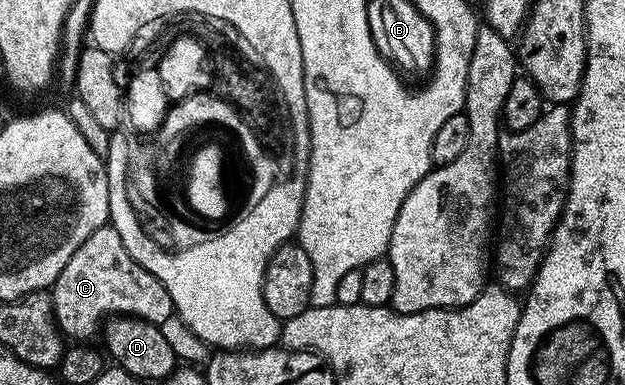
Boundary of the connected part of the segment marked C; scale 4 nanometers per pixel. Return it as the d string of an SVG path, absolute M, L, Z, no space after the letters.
M108 223L91 231L91 235L87 235L87 239L79 243L79 251L75 251L75 255L67 259L67 267L59 271L59 279L55 279L51 287L51 296L53 298L53 318L57 320L57 328L66 338L73 337L69 339L77 343L88 342L93 339L89 337L95 336L96 333L98 336L103 322L114 315L138 317L141 321L164 326L165 320L169 316L172 318L175 313L171 295L167 295L167 287L163 287L163 283L159 283L159 279L155 279L151 271L139 267L139 263L135 263L135 259L127 255L127 247L123 247L123 239L119 239L119 231L115 231Z

